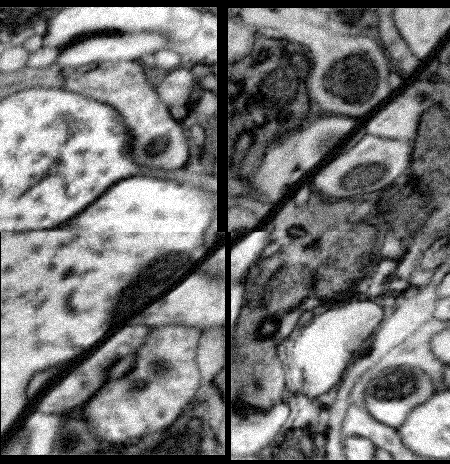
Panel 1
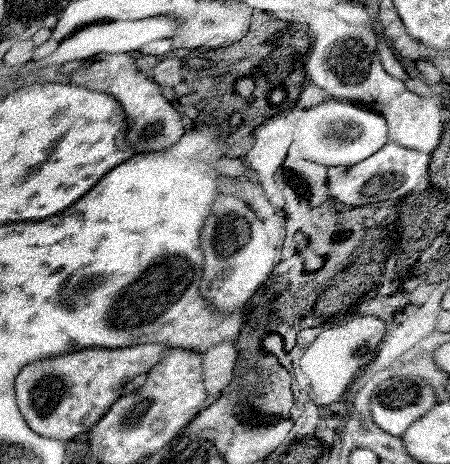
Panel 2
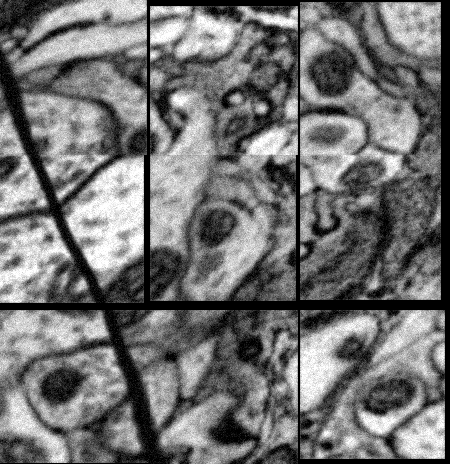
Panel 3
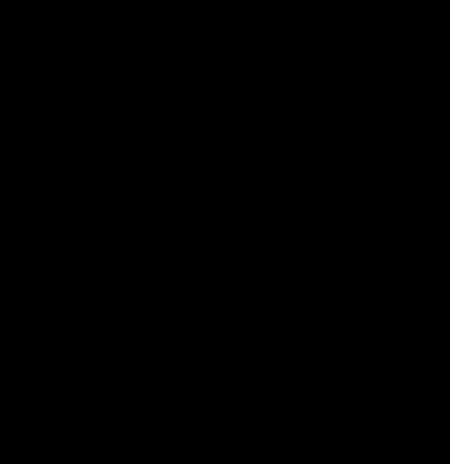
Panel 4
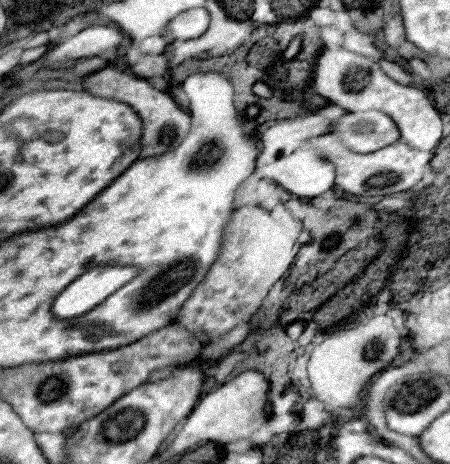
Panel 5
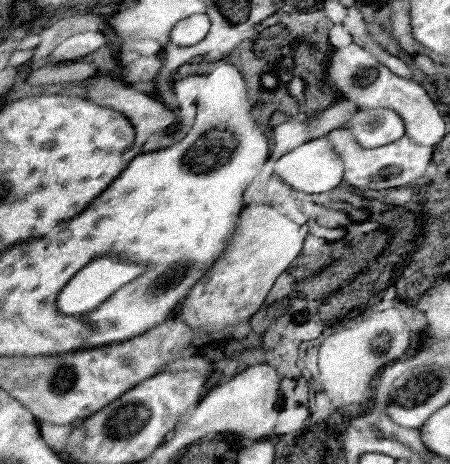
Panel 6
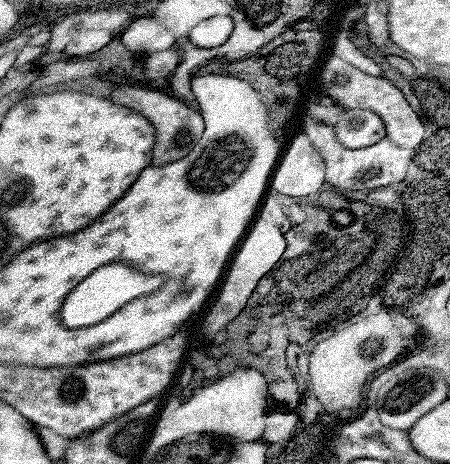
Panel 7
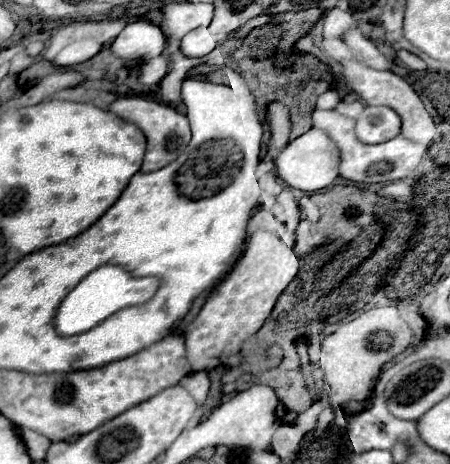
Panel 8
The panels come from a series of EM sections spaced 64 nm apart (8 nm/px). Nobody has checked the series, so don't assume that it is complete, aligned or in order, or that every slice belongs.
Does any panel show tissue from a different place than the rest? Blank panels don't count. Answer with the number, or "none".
none

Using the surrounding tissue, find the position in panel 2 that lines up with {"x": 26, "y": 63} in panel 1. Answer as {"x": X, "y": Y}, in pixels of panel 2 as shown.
{"x": 35, "y": 55}

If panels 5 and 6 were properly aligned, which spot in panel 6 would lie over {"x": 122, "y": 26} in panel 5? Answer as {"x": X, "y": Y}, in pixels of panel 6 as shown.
{"x": 118, "y": 29}

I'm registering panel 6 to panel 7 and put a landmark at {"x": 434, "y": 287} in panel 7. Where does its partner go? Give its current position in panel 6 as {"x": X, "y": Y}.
{"x": 446, "y": 282}

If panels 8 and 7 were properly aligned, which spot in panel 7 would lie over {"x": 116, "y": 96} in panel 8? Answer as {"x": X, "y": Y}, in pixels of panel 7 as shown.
{"x": 123, "y": 89}

